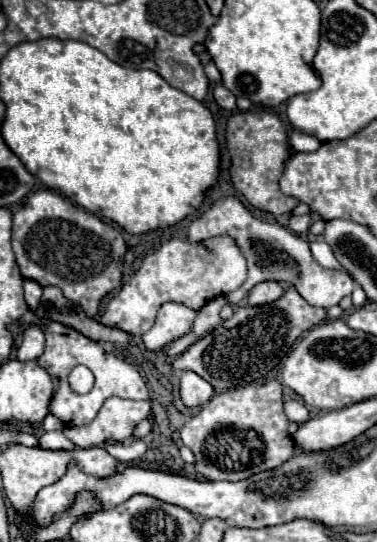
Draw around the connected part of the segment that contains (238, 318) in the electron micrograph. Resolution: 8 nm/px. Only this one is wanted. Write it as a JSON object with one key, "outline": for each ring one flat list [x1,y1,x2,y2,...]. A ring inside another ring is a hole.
{"outline":[[289,287,283,297,263,307,239,307,231,319,215,327,209,335,193,343,183,355,173,361,175,371,193,371,213,385,213,389,231,389,249,385,255,379,273,371,283,357,287,357,293,343,309,329,323,323,325,309,315,309,297,295,295,287]]}

